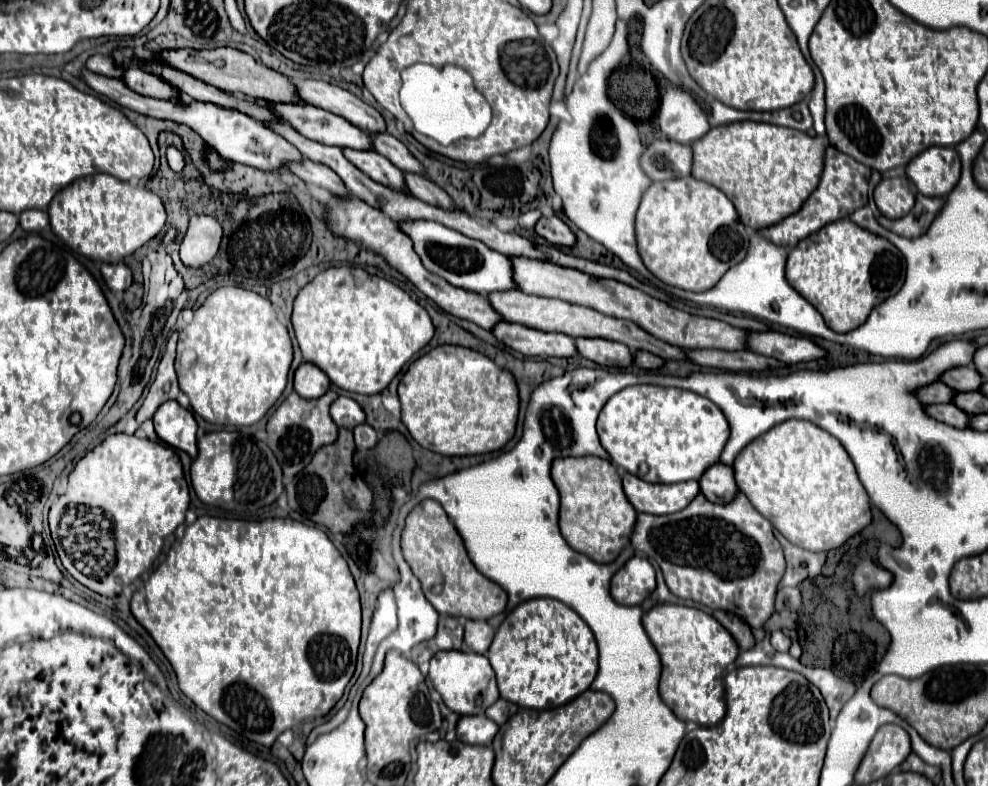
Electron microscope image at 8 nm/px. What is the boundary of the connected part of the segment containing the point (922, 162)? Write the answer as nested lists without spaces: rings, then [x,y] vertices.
[[[933,146],[907,166],[907,176],[921,194],[947,196],[961,176],[961,158],[955,148]]]

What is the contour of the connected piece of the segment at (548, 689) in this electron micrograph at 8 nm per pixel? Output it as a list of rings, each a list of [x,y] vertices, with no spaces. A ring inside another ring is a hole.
[[[533,598],[519,604],[499,626],[487,658],[495,670],[501,698],[533,710],[553,710],[571,702],[591,686],[597,674],[597,642],[591,628],[575,614],[575,610],[553,598]]]

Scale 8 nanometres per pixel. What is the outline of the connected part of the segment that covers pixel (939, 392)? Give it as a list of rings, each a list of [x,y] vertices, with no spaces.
[[[935,382],[935,384],[931,384],[931,386],[927,386],[927,388],[921,388],[921,390],[917,392],[917,396],[919,396],[919,400],[921,400],[923,404],[953,402],[955,394],[957,394],[957,390],[949,388],[949,386],[943,384],[943,382]]]

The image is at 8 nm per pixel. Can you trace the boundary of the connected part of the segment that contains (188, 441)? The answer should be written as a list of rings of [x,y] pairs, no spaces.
[[[169,400],[153,416],[155,432],[169,446],[187,452],[191,458],[197,456],[197,420],[191,410],[181,408],[175,400]]]

